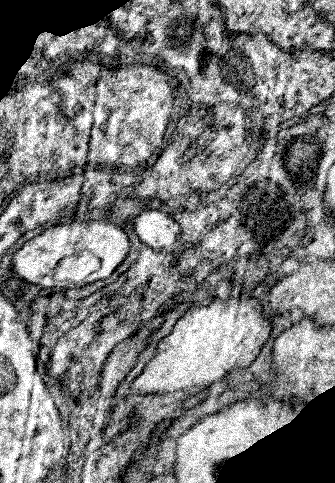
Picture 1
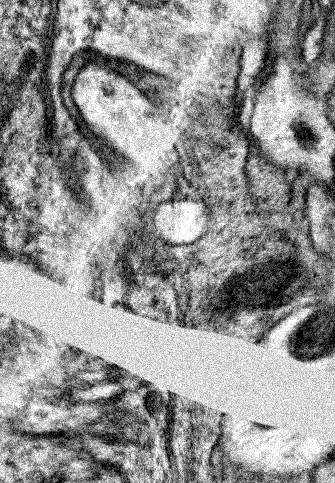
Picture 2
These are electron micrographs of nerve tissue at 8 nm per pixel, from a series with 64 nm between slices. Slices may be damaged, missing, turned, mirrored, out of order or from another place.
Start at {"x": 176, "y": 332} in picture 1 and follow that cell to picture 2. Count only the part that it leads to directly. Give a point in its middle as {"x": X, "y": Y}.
{"x": 290, "y": 122}

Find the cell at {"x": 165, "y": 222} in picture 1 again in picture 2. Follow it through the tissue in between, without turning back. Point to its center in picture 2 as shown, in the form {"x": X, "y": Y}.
{"x": 182, "y": 221}

